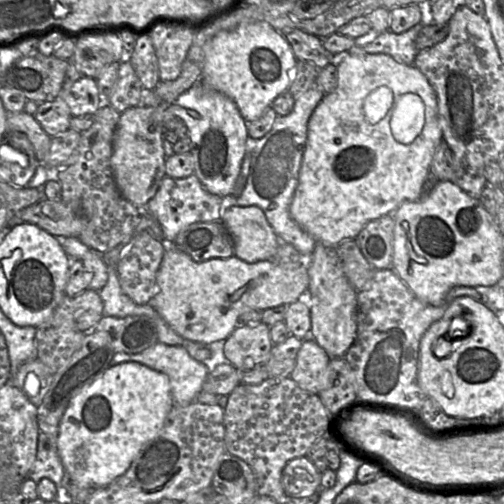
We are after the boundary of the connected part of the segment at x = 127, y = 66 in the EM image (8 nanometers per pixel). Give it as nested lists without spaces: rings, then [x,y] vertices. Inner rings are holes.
[[[120,61],[114,91],[104,103],[122,113],[129,108],[139,106],[142,89],[144,88],[130,61]]]

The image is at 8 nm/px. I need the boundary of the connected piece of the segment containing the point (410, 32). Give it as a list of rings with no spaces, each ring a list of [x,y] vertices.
[[[420,22],[400,34],[393,33],[389,30],[378,34],[373,41],[363,46],[366,53],[387,54],[396,62],[413,65],[418,50],[415,46],[415,40],[419,31],[424,25]]]

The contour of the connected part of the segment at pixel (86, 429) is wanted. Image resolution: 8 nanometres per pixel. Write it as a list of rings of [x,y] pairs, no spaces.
[[[138,362],[109,366],[70,400],[60,421],[56,440],[65,472],[81,488],[107,486],[123,475],[140,450],[159,434],[173,406],[170,380],[166,374]]]

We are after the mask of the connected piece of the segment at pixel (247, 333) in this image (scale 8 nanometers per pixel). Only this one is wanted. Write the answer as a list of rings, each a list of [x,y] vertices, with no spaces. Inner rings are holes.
[[[262,322],[236,327],[226,338],[223,348],[229,363],[238,371],[252,370],[256,366],[265,365],[274,345],[269,328]]]

